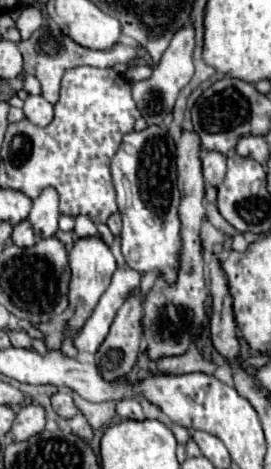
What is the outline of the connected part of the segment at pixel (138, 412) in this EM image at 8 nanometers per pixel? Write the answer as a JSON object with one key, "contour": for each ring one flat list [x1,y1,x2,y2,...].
{"contour":[[122,400,118,404,118,416,126,420,146,420,146,414,136,400]]}

